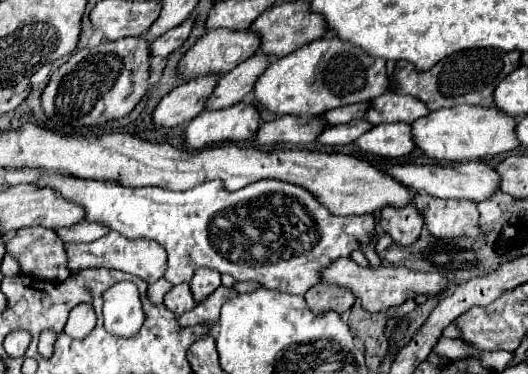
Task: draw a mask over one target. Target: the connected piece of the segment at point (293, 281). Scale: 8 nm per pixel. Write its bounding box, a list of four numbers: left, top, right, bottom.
[38,171,376,295]

